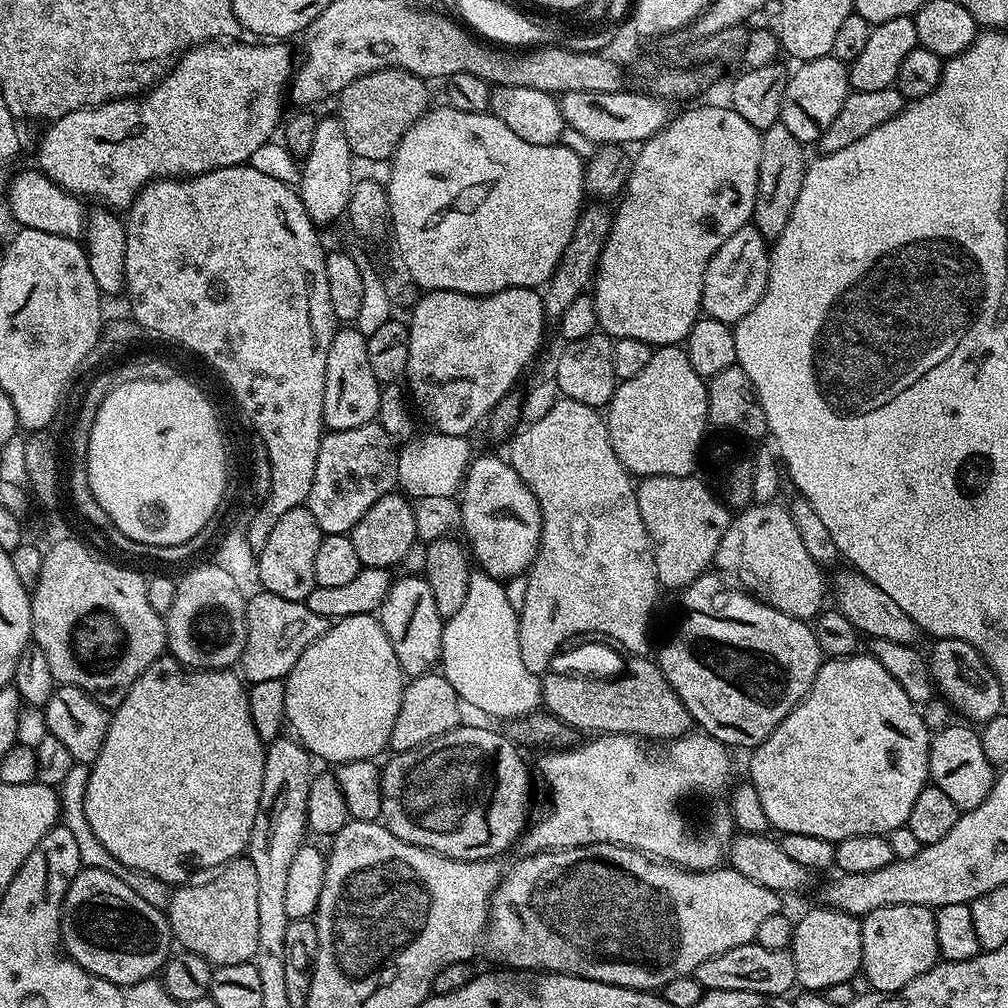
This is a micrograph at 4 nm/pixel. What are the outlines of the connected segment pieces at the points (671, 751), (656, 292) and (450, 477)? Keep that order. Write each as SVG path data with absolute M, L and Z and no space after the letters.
M600 734L595 738L588 738L585 744L577 743L575 746L569 746L559 750L548 750L543 753L540 760L540 776L544 779L546 787L552 791L552 805L548 808L548 813L525 831L522 837L524 852L535 854L537 852L557 852L563 848L581 848L591 844L621 844L624 848L633 848L644 855L653 857L661 862L675 864L677 868L686 868L689 872L710 872L725 863L729 855L734 839L734 817L732 815L732 806L729 800L730 793L733 791L732 784L732 756L725 745L715 740L713 736L707 734L689 734L681 736L679 740L667 741L656 753L650 749L643 748L641 741L635 736L621 736L619 734Z
M708 104L705 108L692 108L689 112L682 113L677 120L676 117L669 119L665 128L658 130L658 134L654 134L639 145L637 152L640 153L636 156L636 165L633 166L632 173L631 170L627 173L626 183L618 200L620 205L614 208L612 229L609 230L606 242L602 246L594 283L590 288L591 298L596 303L599 331L618 340L638 338L638 342L646 342L653 346L676 346L687 341L690 330L702 316L700 306L702 286L706 266L710 266L710 258L714 258L714 254L722 246L722 242L726 242L726 238L730 238L730 234L738 234L738 230L742 230L742 226L749 224L752 219L754 202L758 194L758 170L762 158L761 135L762 132L746 122L733 107L719 108L716 104Z
M429 433L405 441L397 453L397 487L414 500L431 496L453 497L463 485L467 468L472 460L467 437Z

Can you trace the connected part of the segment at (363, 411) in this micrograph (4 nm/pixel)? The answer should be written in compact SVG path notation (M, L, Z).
M355 326L337 327L330 342L330 354L326 354L326 382L322 398L324 427L329 432L354 430L354 426L366 426L377 419L382 385L370 370L367 345L367 336Z

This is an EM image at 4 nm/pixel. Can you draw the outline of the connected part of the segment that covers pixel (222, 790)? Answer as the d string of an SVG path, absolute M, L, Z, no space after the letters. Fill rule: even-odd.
M165 654L136 679L126 698L111 713L102 750L88 770L88 785L84 795L86 822L90 822L90 830L94 830L98 842L102 842L102 846L106 846L106 850L110 850L110 854L114 854L118 862L150 874L170 886L183 885L187 881L184 879L191 872L200 872L203 868L219 869L245 855L248 843L251 842L255 815L258 814L259 798L262 796L265 749L265 741L258 738L258 730L254 730L254 722L250 718L248 688L235 671L193 670L183 667L171 655Z

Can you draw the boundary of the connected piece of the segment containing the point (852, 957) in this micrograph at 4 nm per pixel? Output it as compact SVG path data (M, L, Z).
M831 906L824 908L812 908L801 920L795 921L792 930L791 954L794 958L794 970L796 971L796 983L801 989L810 992L823 993L824 988L836 988L844 984L852 975L859 973L862 968L862 930L861 921L857 917L840 912Z

